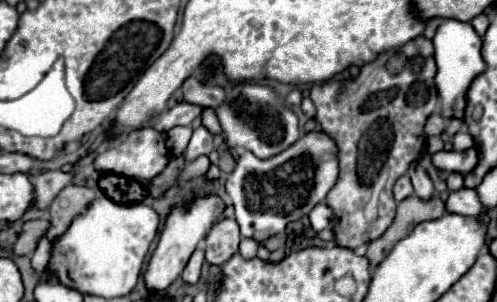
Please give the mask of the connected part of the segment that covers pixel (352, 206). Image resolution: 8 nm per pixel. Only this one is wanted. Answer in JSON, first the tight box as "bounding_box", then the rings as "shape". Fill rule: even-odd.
{"bounding_box":[310,36,440,250],"shape":[[[420,36],[404,44],[400,52],[408,58],[406,68],[400,74],[388,72],[386,64],[390,56],[382,54],[374,62],[362,66],[360,80],[350,82],[348,86],[328,80],[314,84],[310,90],[310,98],[318,110],[316,120],[338,146],[340,174],[326,196],[326,204],[336,218],[330,226],[330,230],[334,230],[334,244],[342,248],[356,250],[374,238],[364,212],[372,198],[372,186],[384,178],[406,174],[408,166],[420,160],[426,152],[424,124],[440,100],[434,84],[434,46]]]}

